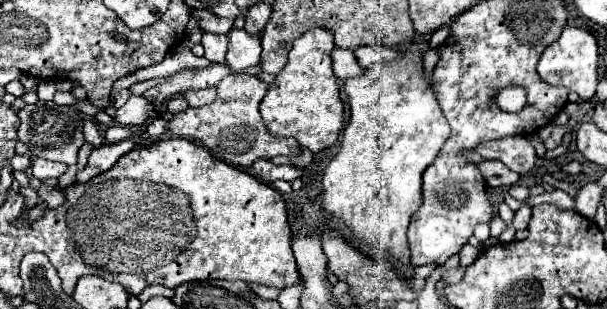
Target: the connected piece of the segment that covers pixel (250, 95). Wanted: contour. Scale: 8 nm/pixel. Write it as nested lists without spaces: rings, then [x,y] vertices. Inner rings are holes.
[[[228,74],[218,84],[218,98],[202,108],[186,108],[184,112],[178,112],[172,116],[172,120],[166,124],[166,130],[174,138],[188,138],[202,142],[214,158],[236,166],[236,168],[250,168],[258,158],[274,158],[278,154],[286,156],[294,166],[306,168],[314,154],[308,148],[302,148],[292,138],[274,138],[268,134],[266,124],[258,112],[260,100],[264,98],[268,90],[268,84],[258,80],[250,74]]]

